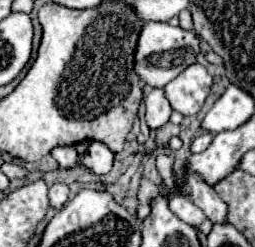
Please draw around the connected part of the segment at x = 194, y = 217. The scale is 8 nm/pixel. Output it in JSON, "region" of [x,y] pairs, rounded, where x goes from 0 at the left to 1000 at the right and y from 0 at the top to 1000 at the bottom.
{"region":[[[694,781],[694,789],[678,789],[678,798],[663,806],[663,846],[671,846],[710,895],[725,895],[725,903],[741,903],[741,911],[757,911],[757,919],[780,919],[780,911],[804,895],[804,862],[796,862],[780,838],[765,838],[741,798],[725,798],[725,789],[710,789],[710,781]]]}

